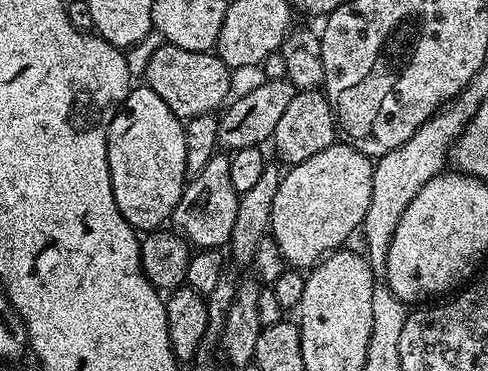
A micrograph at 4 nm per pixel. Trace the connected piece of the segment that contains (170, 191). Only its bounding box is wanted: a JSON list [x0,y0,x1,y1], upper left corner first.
[108,84,186,232]

